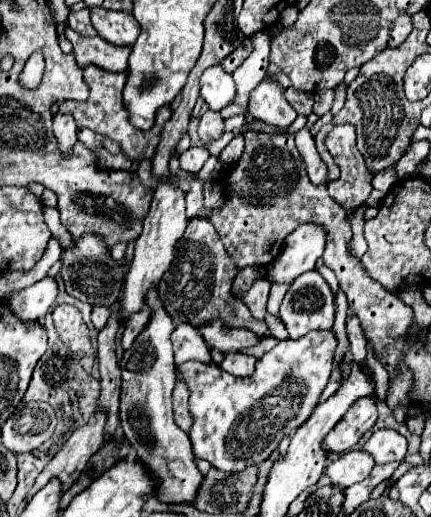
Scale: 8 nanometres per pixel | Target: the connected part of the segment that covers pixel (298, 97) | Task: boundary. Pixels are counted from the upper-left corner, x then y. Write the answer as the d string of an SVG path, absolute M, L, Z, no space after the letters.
M289 86L289 96L287 100L291 102L291 106L297 110L297 114L303 114L303 116L309 116L313 112L313 94L307 94L307 92L297 92L293 90L293 86Z

